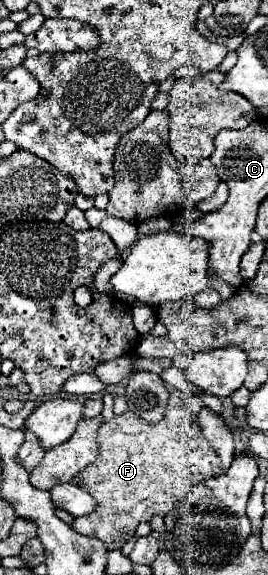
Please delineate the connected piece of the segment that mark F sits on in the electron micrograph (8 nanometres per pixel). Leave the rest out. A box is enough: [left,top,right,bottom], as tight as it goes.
[72,394,220,550]

